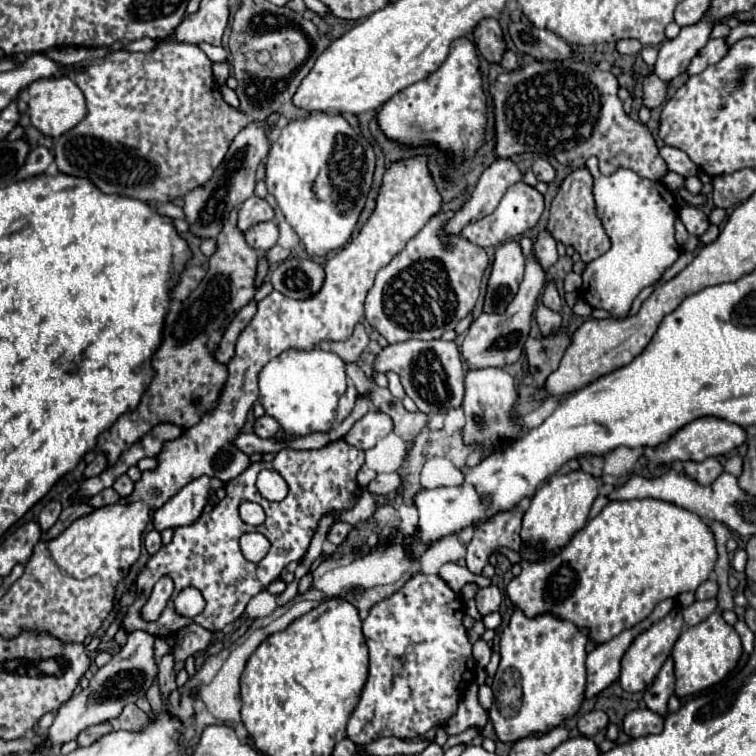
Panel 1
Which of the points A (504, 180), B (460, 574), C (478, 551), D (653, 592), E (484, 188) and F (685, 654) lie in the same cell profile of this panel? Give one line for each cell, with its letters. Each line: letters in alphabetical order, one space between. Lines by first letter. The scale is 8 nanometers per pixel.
A E
B
C
D
F

